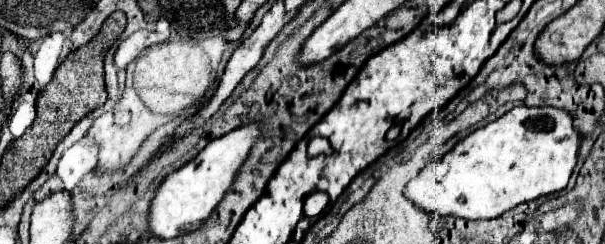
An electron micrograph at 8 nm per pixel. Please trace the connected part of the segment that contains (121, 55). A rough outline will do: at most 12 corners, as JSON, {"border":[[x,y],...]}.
{"border":[[136,31],[114,55],[114,65],[126,69],[146,47],[164,43],[168,33]]}

